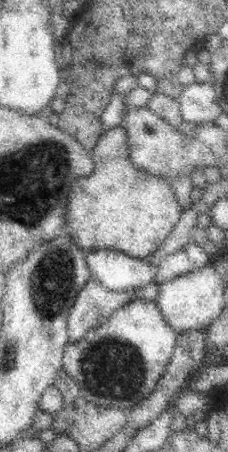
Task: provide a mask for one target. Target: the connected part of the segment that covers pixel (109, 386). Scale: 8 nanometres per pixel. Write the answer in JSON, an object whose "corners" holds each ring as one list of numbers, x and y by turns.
{"corners":[[141,300,118,308,84,339,70,343,64,351,63,368,90,403,129,411,160,383,177,337,157,303]]}

